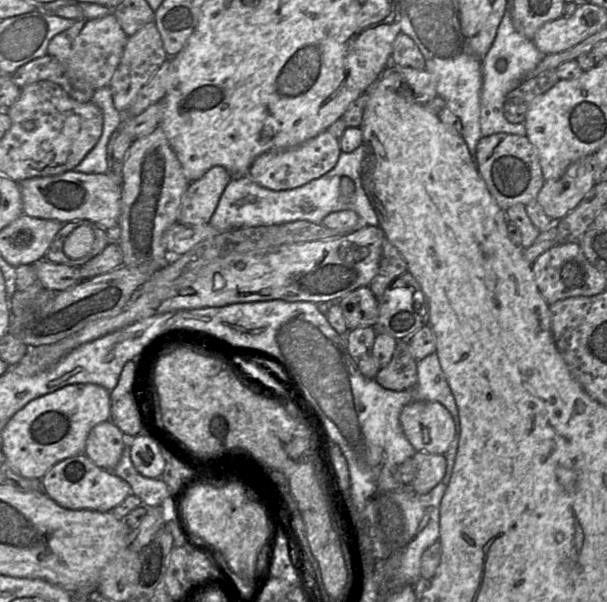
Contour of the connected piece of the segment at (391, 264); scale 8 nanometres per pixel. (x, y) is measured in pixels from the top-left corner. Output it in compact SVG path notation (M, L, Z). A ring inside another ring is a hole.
M385 238L382 244L378 272L368 287L379 299L386 288L406 271L407 264L400 252Z

